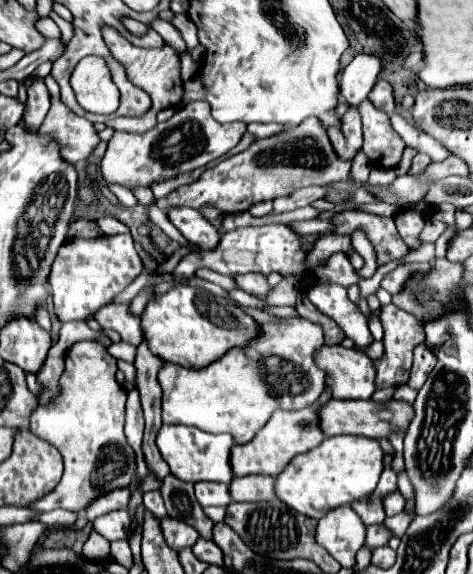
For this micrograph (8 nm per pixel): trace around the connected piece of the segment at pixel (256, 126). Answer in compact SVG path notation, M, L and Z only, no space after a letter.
M250 123L248 127L246 127L246 131L248 133L252 133L254 137L258 137L258 139L262 139L262 137L266 137L266 135L274 135L274 131L282 131L282 125L272 125L272 123L268 123L268 125L264 125L264 123Z

